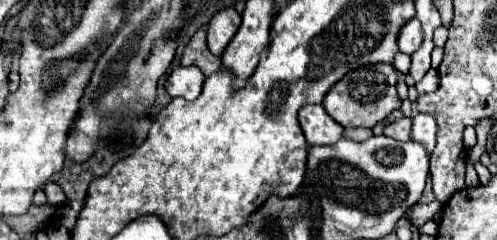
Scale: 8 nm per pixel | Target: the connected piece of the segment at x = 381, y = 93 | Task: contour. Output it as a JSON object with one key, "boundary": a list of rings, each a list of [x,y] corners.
{"boundary":[[[373,65],[351,71],[349,75],[345,75],[345,79],[331,87],[327,97],[323,99],[323,107],[343,127],[375,127],[393,109],[401,107],[401,99],[395,89],[399,75],[401,73],[393,65]]]}

